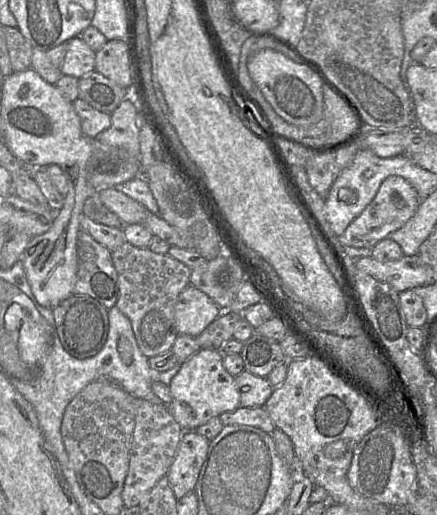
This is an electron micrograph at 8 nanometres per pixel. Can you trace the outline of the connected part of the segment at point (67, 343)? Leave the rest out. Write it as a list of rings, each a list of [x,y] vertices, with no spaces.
[[[71,295],[52,310],[56,330],[64,349],[77,359],[96,355],[104,346],[109,330],[108,310],[87,295]]]

